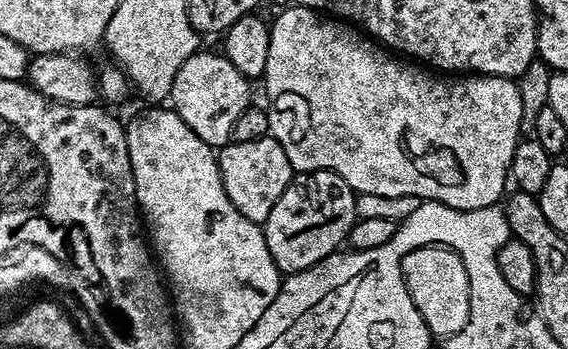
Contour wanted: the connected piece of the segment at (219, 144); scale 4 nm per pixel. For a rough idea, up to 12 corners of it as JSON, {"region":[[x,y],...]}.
{"region":[[199,50],[169,91],[174,112],[220,150],[251,107],[245,77]]}

